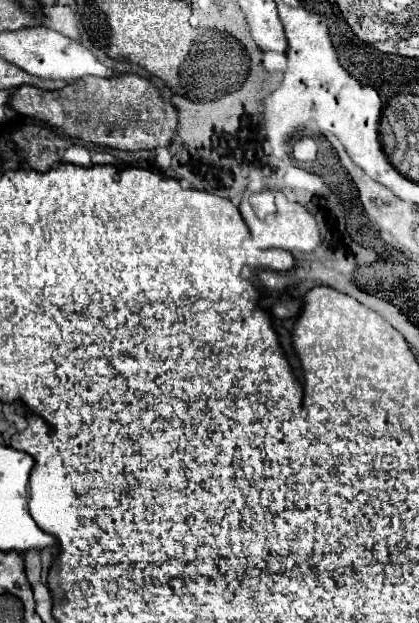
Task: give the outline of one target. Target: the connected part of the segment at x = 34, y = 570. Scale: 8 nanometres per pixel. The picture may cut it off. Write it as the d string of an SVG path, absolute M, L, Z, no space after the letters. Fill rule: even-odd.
M29 552L25 558L25 570L27 570L27 580L31 586L35 586L41 578L41 556L39 552Z

